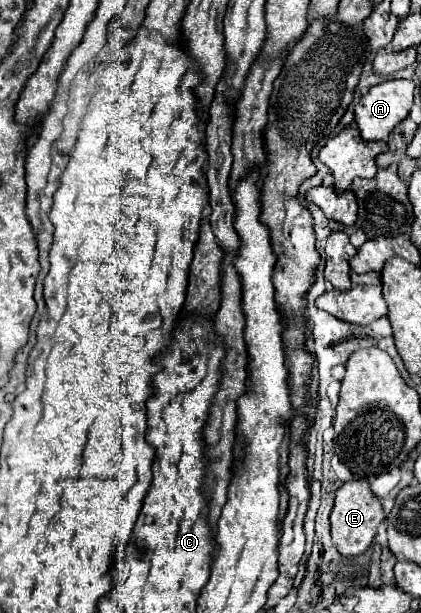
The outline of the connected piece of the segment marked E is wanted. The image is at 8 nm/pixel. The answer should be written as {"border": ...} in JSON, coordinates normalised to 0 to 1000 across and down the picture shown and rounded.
{"border":[[[831,783],[817,786],[803,803],[798,803],[798,819],[793,819],[793,832],[784,838],[784,855],[789,855],[789,884],[803,894],[803,900],[812,907],[850,907],[865,904],[888,874],[898,858],[912,848],[912,832],[898,819],[898,812],[879,803],[879,793],[869,783]]]}

